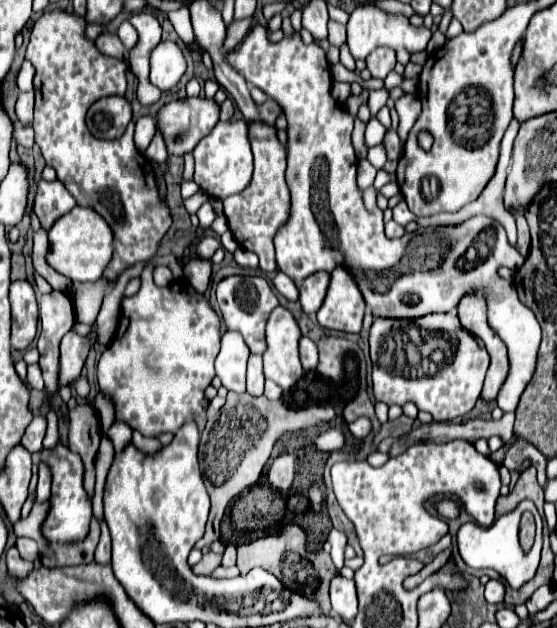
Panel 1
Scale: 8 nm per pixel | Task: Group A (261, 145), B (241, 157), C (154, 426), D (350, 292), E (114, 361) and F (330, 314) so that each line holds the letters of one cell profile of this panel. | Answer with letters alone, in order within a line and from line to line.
A
B
C E
D F

